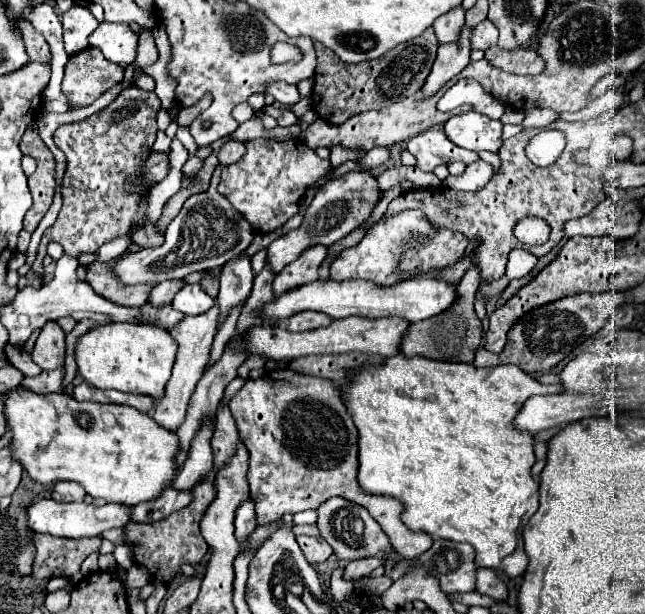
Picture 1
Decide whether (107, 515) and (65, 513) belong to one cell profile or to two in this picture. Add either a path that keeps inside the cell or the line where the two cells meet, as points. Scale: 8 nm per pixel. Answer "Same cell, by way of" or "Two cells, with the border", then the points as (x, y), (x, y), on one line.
Same cell, by way of (109, 515), (109, 524)

